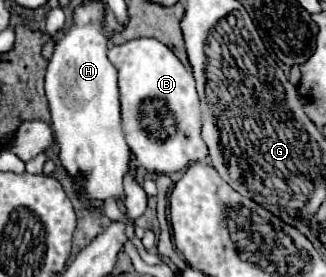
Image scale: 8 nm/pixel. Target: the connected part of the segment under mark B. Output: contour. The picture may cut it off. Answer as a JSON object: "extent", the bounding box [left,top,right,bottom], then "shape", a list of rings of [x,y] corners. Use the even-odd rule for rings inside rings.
{"extent":[108,38,208,174],"shape":[[[136,38],[116,44],[108,58],[118,70],[122,128],[136,162],[148,172],[174,174],[208,156],[202,140],[202,110],[194,76],[174,56],[174,52],[154,38]],[[170,126],[170,128],[166,128]]]}

